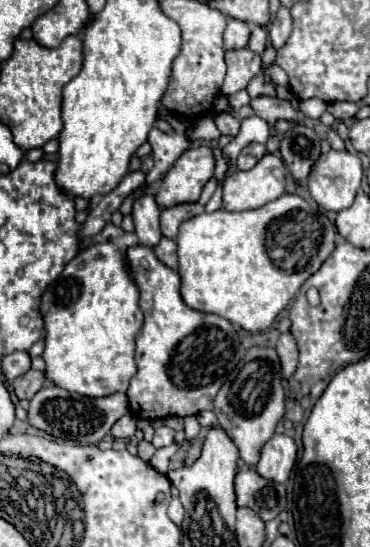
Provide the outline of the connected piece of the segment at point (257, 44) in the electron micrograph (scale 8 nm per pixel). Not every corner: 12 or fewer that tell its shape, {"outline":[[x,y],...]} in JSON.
{"outline":[[252,26],[248,48],[262,54],[268,44],[268,32],[262,26]]}

